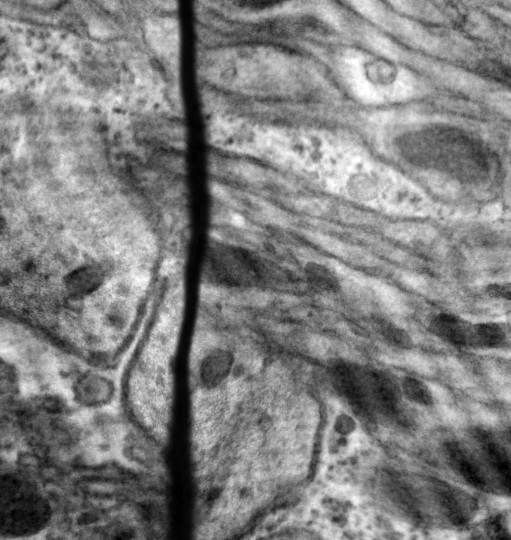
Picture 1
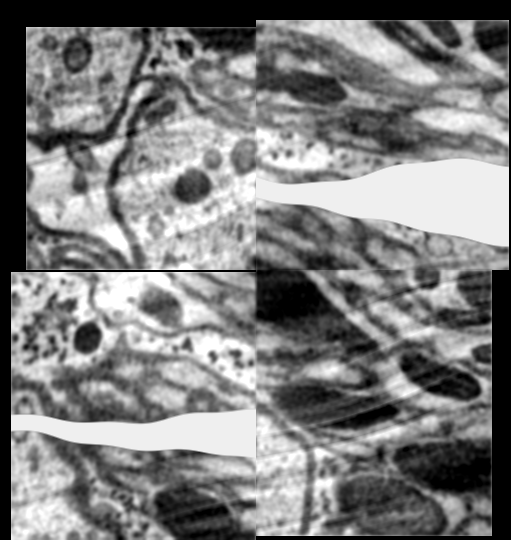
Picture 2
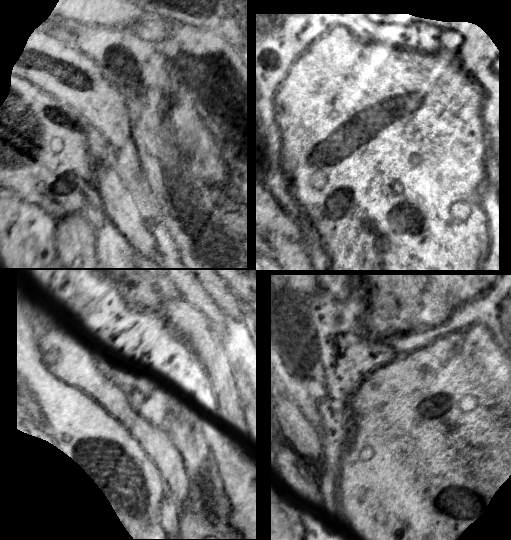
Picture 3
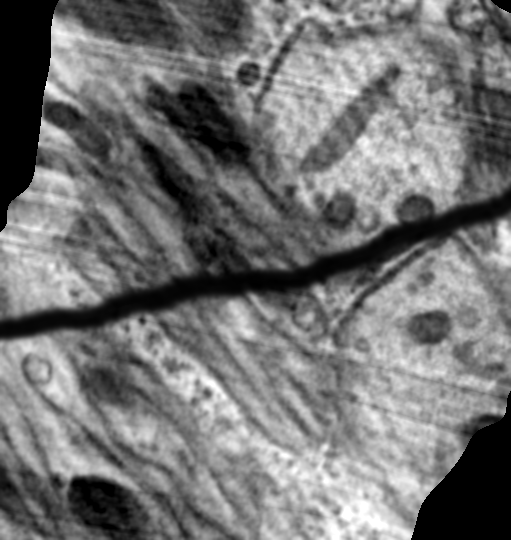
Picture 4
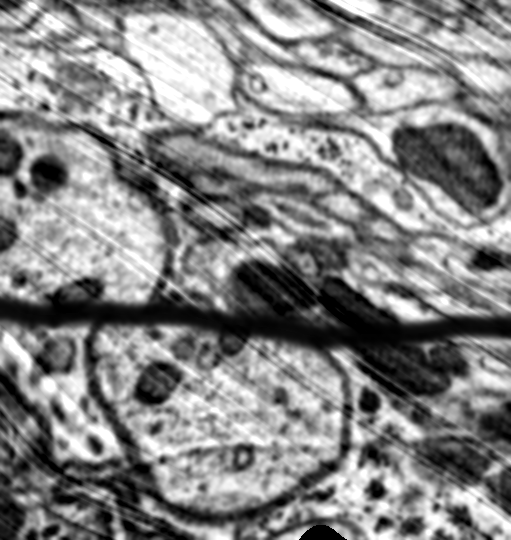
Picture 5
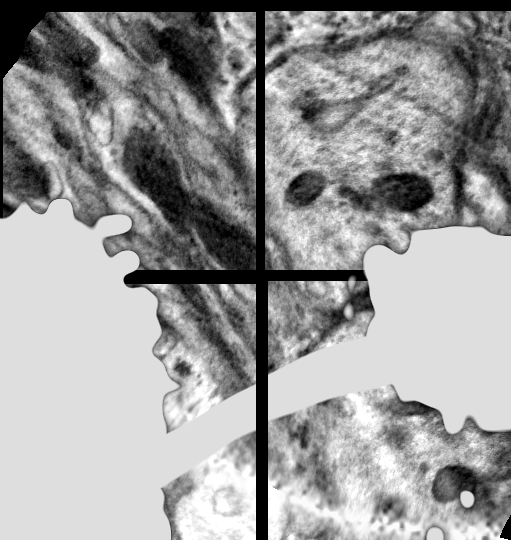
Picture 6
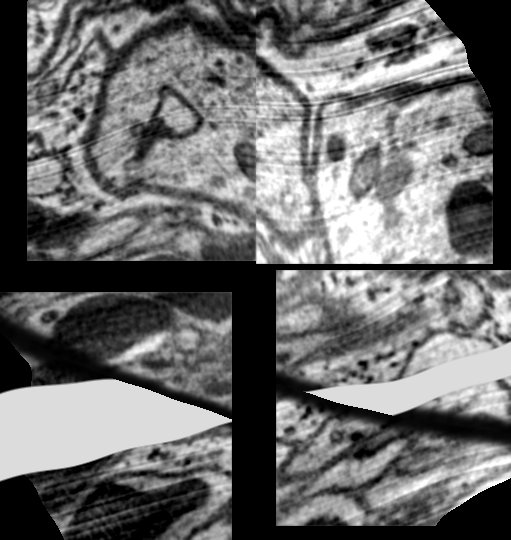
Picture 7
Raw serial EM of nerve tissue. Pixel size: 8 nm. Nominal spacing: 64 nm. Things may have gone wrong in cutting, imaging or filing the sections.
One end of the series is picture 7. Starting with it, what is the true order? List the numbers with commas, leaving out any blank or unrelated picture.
7, 6, 5, 1, 4, 3, 2

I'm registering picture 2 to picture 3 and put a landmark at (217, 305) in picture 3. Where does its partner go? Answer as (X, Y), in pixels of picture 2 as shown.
(273, 240)

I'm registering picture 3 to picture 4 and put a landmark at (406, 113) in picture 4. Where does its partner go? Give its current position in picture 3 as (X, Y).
(419, 133)

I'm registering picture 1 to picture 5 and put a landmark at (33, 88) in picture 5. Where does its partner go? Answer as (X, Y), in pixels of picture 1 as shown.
(54, 69)

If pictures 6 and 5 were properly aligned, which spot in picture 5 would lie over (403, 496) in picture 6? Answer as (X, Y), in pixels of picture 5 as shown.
(46, 202)

